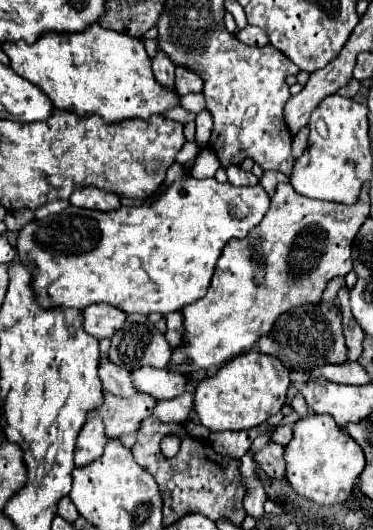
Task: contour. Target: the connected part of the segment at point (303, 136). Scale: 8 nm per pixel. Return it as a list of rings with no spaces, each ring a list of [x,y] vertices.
[[[305,126],[295,134],[295,158],[299,158],[307,150],[307,142],[309,142],[309,128]]]

